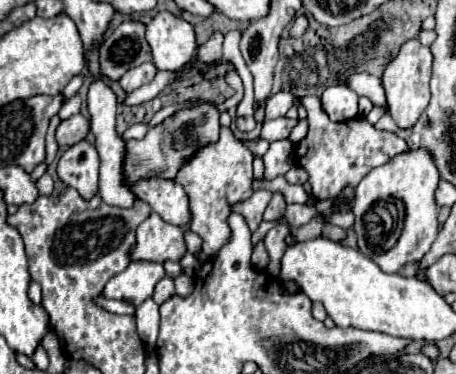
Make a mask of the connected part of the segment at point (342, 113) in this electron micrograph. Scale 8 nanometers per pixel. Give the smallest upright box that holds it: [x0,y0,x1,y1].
[321,85,359,121]

